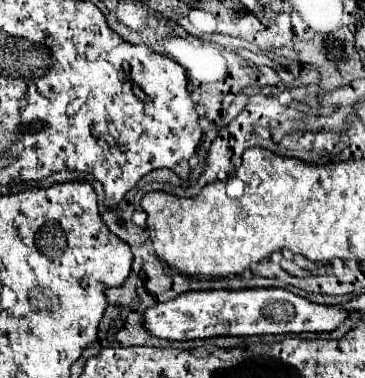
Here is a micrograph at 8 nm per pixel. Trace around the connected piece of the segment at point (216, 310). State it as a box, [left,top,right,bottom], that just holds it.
[146,287,344,341]

